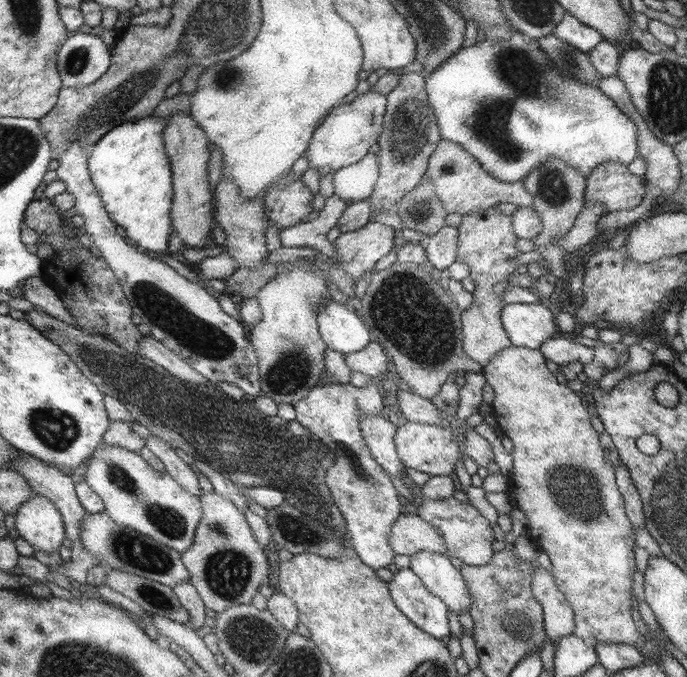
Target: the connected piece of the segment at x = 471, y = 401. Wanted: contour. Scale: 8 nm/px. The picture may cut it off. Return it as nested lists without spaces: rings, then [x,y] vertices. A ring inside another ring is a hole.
[[[467,372],[460,383],[460,406],[456,412],[460,426],[466,424],[466,419],[478,413],[478,408],[483,402],[483,388],[486,386],[486,377],[482,372]]]

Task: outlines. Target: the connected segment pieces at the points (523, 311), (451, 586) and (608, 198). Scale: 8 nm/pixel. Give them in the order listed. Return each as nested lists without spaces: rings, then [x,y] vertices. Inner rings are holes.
[[[540,303],[508,304],[501,310],[501,320],[504,322],[504,328],[506,333],[509,334],[509,340],[513,343],[513,346],[540,348],[544,341],[560,335],[555,310]]]
[[[430,550],[410,554],[410,568],[424,586],[446,604],[450,612],[468,612],[472,597],[460,570],[450,563],[450,557]]]
[[[606,162],[586,179],[585,204],[602,203],[604,212],[626,210],[641,204],[646,180],[632,174],[628,165]]]

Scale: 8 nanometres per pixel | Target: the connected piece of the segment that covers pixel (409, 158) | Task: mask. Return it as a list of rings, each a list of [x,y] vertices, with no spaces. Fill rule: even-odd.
[[[410,72],[400,76],[398,86],[388,93],[388,110],[385,114],[385,126],[377,142],[380,150],[376,153],[380,176],[372,195],[367,198],[372,208],[372,217],[381,216],[378,210],[388,211],[402,196],[418,187],[422,177],[426,176],[430,157],[438,150],[441,142],[441,129],[434,108],[428,102],[426,94],[426,76],[423,73]]]

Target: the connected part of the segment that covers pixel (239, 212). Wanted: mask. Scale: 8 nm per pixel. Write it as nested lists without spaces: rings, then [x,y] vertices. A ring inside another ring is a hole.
[[[222,176],[215,190],[217,199],[217,210],[215,220],[222,226],[227,239],[225,244],[229,256],[238,262],[242,268],[251,269],[260,267],[261,263],[268,257],[269,251],[266,246],[266,236],[264,236],[264,227],[266,227],[266,213],[264,198],[250,198],[246,200],[240,196],[240,190],[234,182]]]

